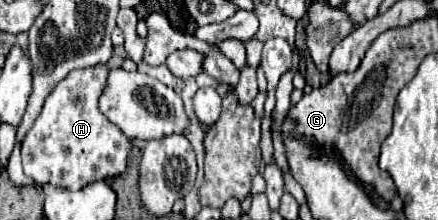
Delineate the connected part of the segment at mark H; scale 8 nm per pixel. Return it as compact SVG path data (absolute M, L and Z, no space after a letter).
M107 64L77 68L47 96L37 117L37 134L27 134L21 150L23 170L35 184L79 190L95 180L113 178L125 172L131 142L99 112L99 96L107 86L107 76Z

